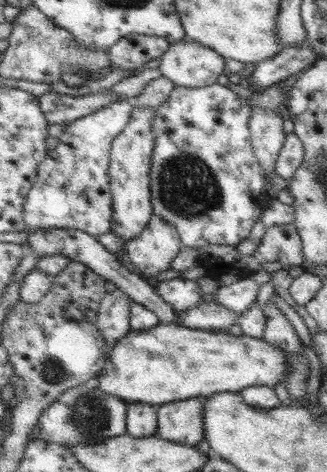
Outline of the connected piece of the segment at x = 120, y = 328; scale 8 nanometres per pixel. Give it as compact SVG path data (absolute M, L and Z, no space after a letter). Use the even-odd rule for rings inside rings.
M118 288L112 293L106 294L104 301L101 303L97 327L98 330L101 330L101 337L105 338L106 341L105 354L107 361L117 342L132 329L130 303L132 303L132 299Z

